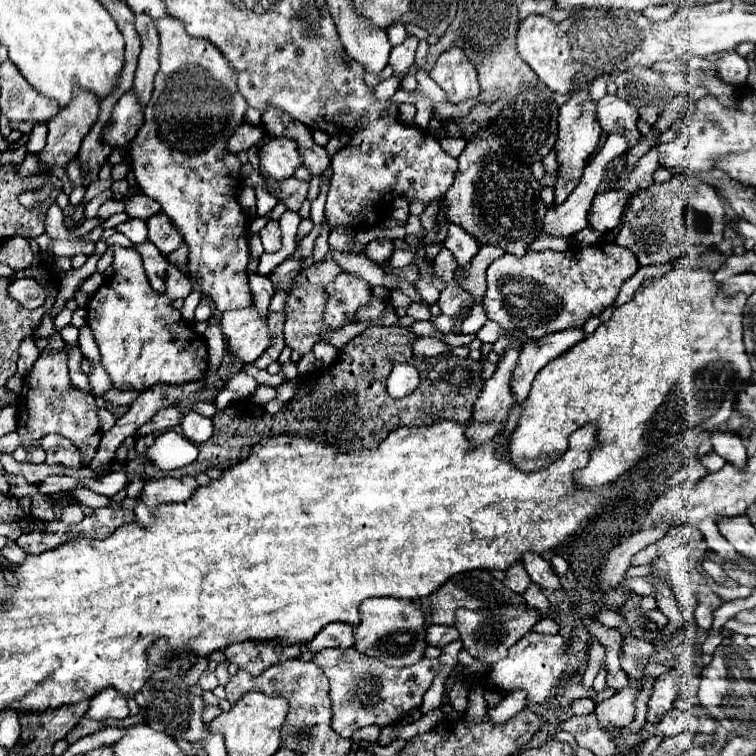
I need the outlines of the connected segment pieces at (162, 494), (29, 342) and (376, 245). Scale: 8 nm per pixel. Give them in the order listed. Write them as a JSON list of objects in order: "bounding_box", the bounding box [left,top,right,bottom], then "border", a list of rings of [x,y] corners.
[{"bounding_box":[140,476,198,508],"border":[[[164,476],[164,478],[148,480],[140,498],[150,508],[156,508],[158,504],[166,504],[166,502],[186,502],[196,488],[198,482],[194,476],[180,476],[180,478]]]},{"bounding_box":[18,334,40,376],"border":[[[30,334],[30,336],[26,336],[24,338],[24,342],[20,344],[20,360],[18,360],[18,372],[22,374],[22,376],[26,376],[28,372],[30,372],[30,368],[32,368],[32,364],[36,362],[36,358],[40,356],[40,350],[36,348],[36,344],[34,344],[34,336]]]},{"bounding_box":[366,238,394,264],"border":[[[378,238],[378,240],[372,240],[368,246],[366,246],[366,256],[376,262],[376,264],[382,264],[382,262],[388,262],[388,258],[392,256],[394,252],[394,246],[392,246],[392,240],[390,238]]]}]

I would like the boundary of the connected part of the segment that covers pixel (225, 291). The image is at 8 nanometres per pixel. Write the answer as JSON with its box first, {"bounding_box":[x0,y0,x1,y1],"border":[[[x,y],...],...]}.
{"bounding_box":[128,16,252,312],"border":[[[172,16],[158,18],[156,28],[160,34],[160,70],[154,78],[152,98],[144,108],[144,124],[138,130],[138,136],[128,144],[130,166],[140,190],[154,198],[174,226],[180,228],[182,238],[190,248],[188,270],[198,280],[202,294],[210,296],[220,312],[242,308],[252,302],[246,278],[246,264],[250,260],[248,216],[236,200],[242,164],[236,154],[228,152],[226,144],[234,130],[244,122],[248,104],[238,92],[234,68],[214,44],[206,38],[188,36],[184,24]]]}

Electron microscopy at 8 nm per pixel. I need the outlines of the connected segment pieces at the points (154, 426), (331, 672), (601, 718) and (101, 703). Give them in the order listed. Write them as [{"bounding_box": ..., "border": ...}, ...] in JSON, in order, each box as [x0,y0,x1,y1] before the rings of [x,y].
[{"bounding_box":[136,406,182,436],"border":[[[176,406],[164,408],[164,410],[158,410],[158,414],[154,414],[136,434],[146,436],[152,432],[166,432],[166,430],[176,428],[180,422],[182,422],[182,410],[180,408],[176,408]]]},{"bounding_box":[314,646,442,738],"border":[[[354,646],[320,650],[314,656],[314,662],[324,668],[324,674],[330,680],[330,696],[334,698],[332,728],[342,738],[352,738],[356,730],[368,724],[396,724],[410,710],[422,704],[424,692],[430,688],[430,684],[442,670],[442,662],[438,658],[422,658],[422,662],[416,662],[410,668],[390,668],[378,658],[358,652]]]},{"bounding_box":[596,682,640,728],"border":[[[632,682],[618,690],[618,694],[614,694],[612,698],[600,702],[596,706],[596,716],[602,728],[606,728],[608,724],[616,724],[616,726],[626,726],[634,720],[636,714],[636,698],[640,694],[640,688],[636,688]]]},{"bounding_box":[86,688,128,720],"border":[[[106,688],[100,694],[96,694],[90,700],[90,708],[86,712],[86,718],[92,720],[104,720],[104,718],[116,718],[122,720],[128,716],[128,704],[122,694],[118,694],[114,688]]]}]

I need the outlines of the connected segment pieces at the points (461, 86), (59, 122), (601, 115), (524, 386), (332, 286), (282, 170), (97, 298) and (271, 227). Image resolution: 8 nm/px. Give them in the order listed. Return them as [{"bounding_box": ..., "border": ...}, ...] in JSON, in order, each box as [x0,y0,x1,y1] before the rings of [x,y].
[{"bounding_box":[430,46,480,104],"border":[[[458,46],[440,54],[434,70],[430,72],[430,78],[444,92],[448,92],[448,102],[452,102],[452,104],[478,96],[480,86],[478,86],[476,76],[478,74],[476,74],[474,64],[468,60],[464,50],[460,50]]]},{"bounding_box":[38,88,100,166],"border":[[[76,88],[74,90],[74,98],[64,108],[60,108],[54,118],[48,120],[48,142],[46,142],[44,150],[38,154],[42,162],[46,162],[50,166],[54,166],[54,164],[66,166],[78,154],[84,136],[90,132],[92,124],[98,118],[98,112],[100,112],[98,102],[100,100],[98,100],[98,96],[94,92],[82,90],[82,88]]]},{"bounding_box":[596,94,640,146],"border":[[[606,94],[596,102],[596,116],[608,134],[618,132],[628,138],[628,146],[634,146],[640,138],[640,132],[636,128],[638,110],[630,106],[626,100],[618,98],[616,94]]]},{"bounding_box":[512,326,584,402],"border":[[[574,326],[570,330],[546,334],[540,340],[530,340],[522,348],[522,358],[518,360],[518,366],[514,368],[512,390],[514,390],[516,402],[524,402],[528,398],[532,380],[538,370],[542,370],[548,362],[558,358],[562,352],[570,350],[582,338],[584,338],[584,330],[580,326]]]},{"bounding_box":[326,274,370,328],"border":[[[340,274],[334,282],[330,282],[328,292],[332,294],[330,302],[326,304],[326,322],[334,328],[340,328],[350,322],[354,316],[354,310],[358,306],[366,304],[370,300],[370,286],[360,280],[346,280],[344,274]]]},{"bounding_box":[258,138,302,180],"border":[[[270,138],[258,150],[260,168],[274,180],[284,180],[294,174],[294,168],[302,164],[298,144],[292,138]]]},{"bounding_box":[88,247,208,390],"border":[[[114,247],[112,268],[114,274],[100,286],[96,294],[90,296],[88,302],[88,326],[94,332],[96,344],[102,354],[102,366],[110,374],[114,386],[118,390],[144,390],[154,384],[184,384],[192,380],[200,380],[208,372],[208,348],[200,334],[196,334],[182,318],[180,312],[172,308],[176,299],[185,299],[190,292],[190,279],[184,273],[170,265],[166,271],[167,289],[162,294],[154,294],[148,286],[148,278],[142,268],[140,254],[134,248]]]},{"bounding_box":[260,220,282,252],"border":[[[270,220],[262,230],[260,230],[260,238],[262,238],[262,246],[266,252],[278,252],[282,248],[282,240],[280,240],[280,228],[276,220]]]}]

